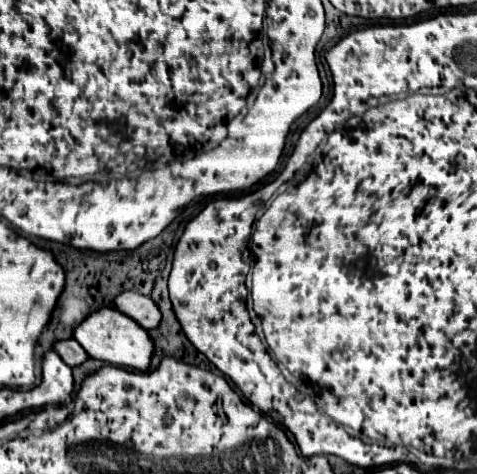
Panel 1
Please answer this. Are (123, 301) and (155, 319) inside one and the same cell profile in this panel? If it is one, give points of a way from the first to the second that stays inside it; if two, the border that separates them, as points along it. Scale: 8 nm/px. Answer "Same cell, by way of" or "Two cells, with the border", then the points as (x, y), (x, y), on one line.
Same cell, by way of (138, 301)

